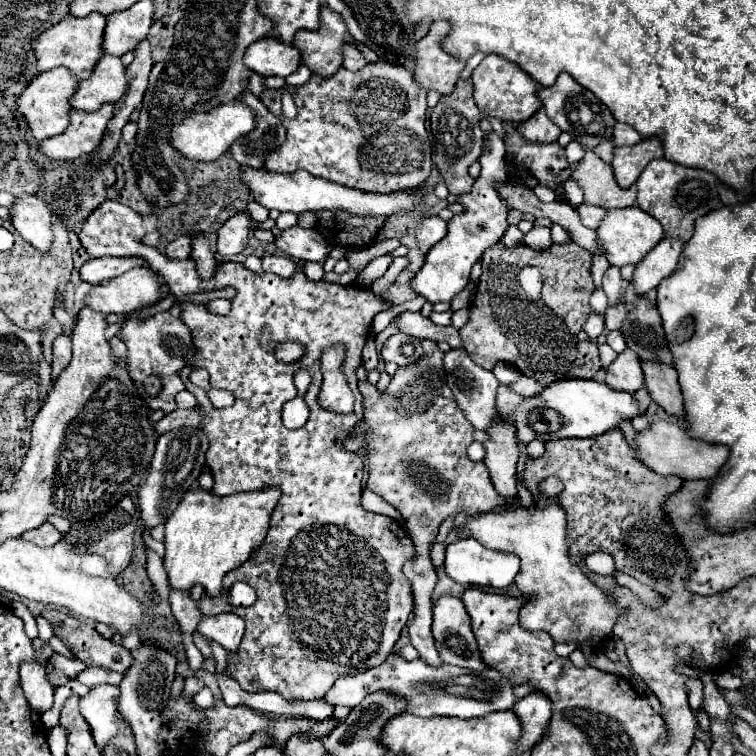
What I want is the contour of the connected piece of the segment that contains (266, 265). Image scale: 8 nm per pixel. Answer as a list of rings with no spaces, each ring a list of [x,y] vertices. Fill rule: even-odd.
[[[263,256],[263,270],[273,272],[281,278],[291,278],[295,276],[297,266],[293,264],[293,260],[283,258],[283,256]]]

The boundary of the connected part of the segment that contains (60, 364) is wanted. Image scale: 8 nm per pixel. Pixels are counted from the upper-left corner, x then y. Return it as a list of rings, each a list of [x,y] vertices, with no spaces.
[[[61,334],[61,336],[57,336],[57,340],[53,342],[53,364],[51,364],[51,368],[53,368],[53,372],[51,372],[53,380],[55,380],[55,378],[61,374],[61,370],[69,364],[69,360],[71,360],[71,336]]]

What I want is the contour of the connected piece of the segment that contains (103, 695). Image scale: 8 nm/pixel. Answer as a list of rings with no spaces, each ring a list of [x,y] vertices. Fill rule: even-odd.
[[[111,684],[95,686],[85,698],[81,698],[81,714],[91,726],[91,734],[95,738],[97,748],[103,748],[119,734],[121,716],[117,712],[119,688]]]

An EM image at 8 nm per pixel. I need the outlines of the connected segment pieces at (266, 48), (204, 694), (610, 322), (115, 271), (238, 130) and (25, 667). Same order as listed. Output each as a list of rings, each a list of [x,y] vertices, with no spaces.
[[[265,36],[247,48],[245,64],[261,76],[287,78],[301,66],[301,52],[293,44]]]
[[[203,688],[199,694],[195,694],[195,696],[193,696],[193,702],[195,702],[199,708],[203,708],[203,710],[215,706],[215,698],[213,698],[213,694],[211,694],[209,688]]]
[[[619,302],[615,306],[609,306],[607,312],[605,312],[605,326],[607,326],[607,330],[621,330],[625,318],[627,318],[627,308],[625,308],[623,302]]]
[[[95,258],[87,260],[79,272],[81,280],[89,284],[101,284],[105,280],[125,274],[129,268],[135,268],[139,264],[143,264],[143,260],[139,258]]]
[[[235,98],[235,100],[221,104],[209,112],[195,114],[195,116],[183,120],[183,124],[179,124],[179,126],[173,126],[171,142],[183,156],[187,156],[191,160],[207,160],[209,162],[209,160],[217,160],[225,152],[229,152],[231,144],[235,140],[247,136],[251,130],[255,130],[255,112],[253,112],[253,108],[243,104],[243,100]]]
[[[37,644],[37,660],[21,664],[21,688],[29,702],[29,708],[37,714],[47,712],[53,706],[53,686],[47,680],[45,664],[53,656],[49,644]]]

